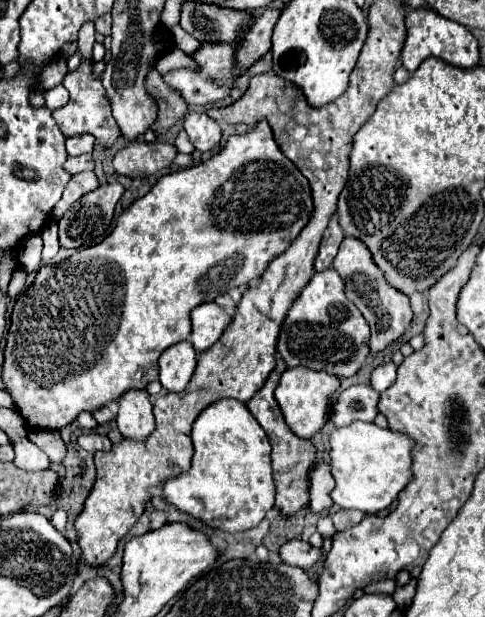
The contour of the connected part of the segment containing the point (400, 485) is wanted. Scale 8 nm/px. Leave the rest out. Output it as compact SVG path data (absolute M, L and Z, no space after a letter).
M353 422L331 432L331 472L337 482L331 498L341 508L379 514L389 508L411 482L411 450L415 442L403 432L377 424Z

